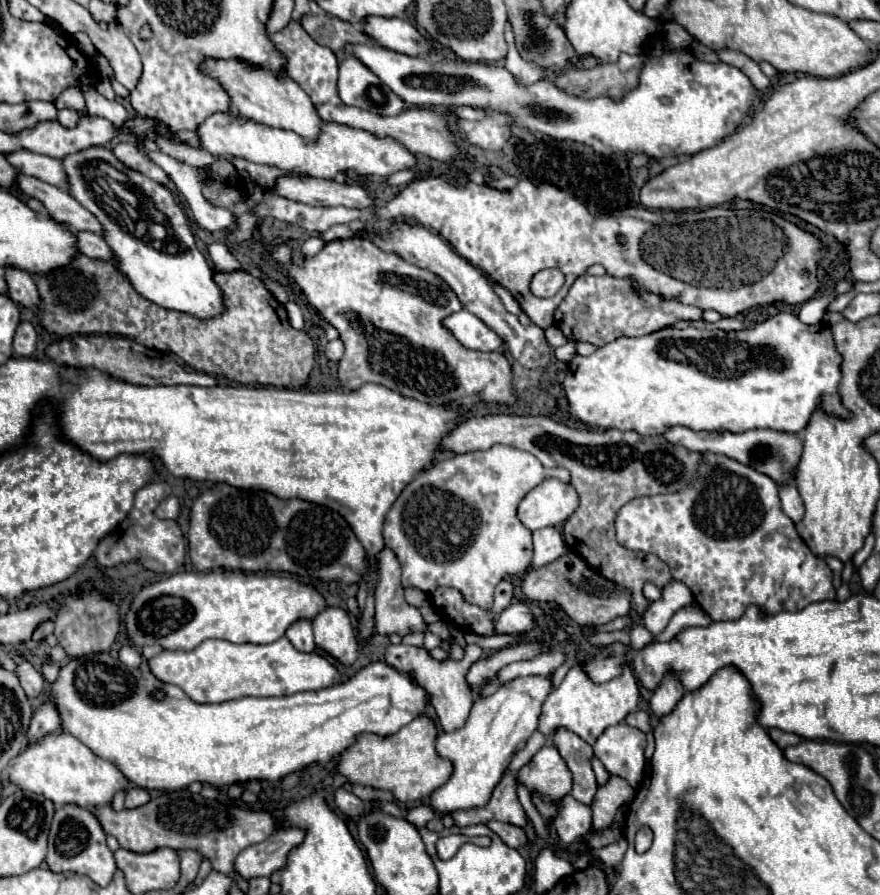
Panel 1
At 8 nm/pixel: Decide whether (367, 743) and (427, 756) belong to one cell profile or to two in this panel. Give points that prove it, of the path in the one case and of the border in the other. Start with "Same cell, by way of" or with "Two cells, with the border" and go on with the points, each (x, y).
Same cell, by way of (401, 759)

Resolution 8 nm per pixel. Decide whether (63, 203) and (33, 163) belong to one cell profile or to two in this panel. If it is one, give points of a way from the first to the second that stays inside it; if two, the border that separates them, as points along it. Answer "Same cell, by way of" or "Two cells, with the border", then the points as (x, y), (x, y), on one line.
Two cells, with the border (19, 173), (38, 178), (42, 182), (47, 182), (52, 184), (52, 186), (56, 186), (56, 188), (67, 191)

